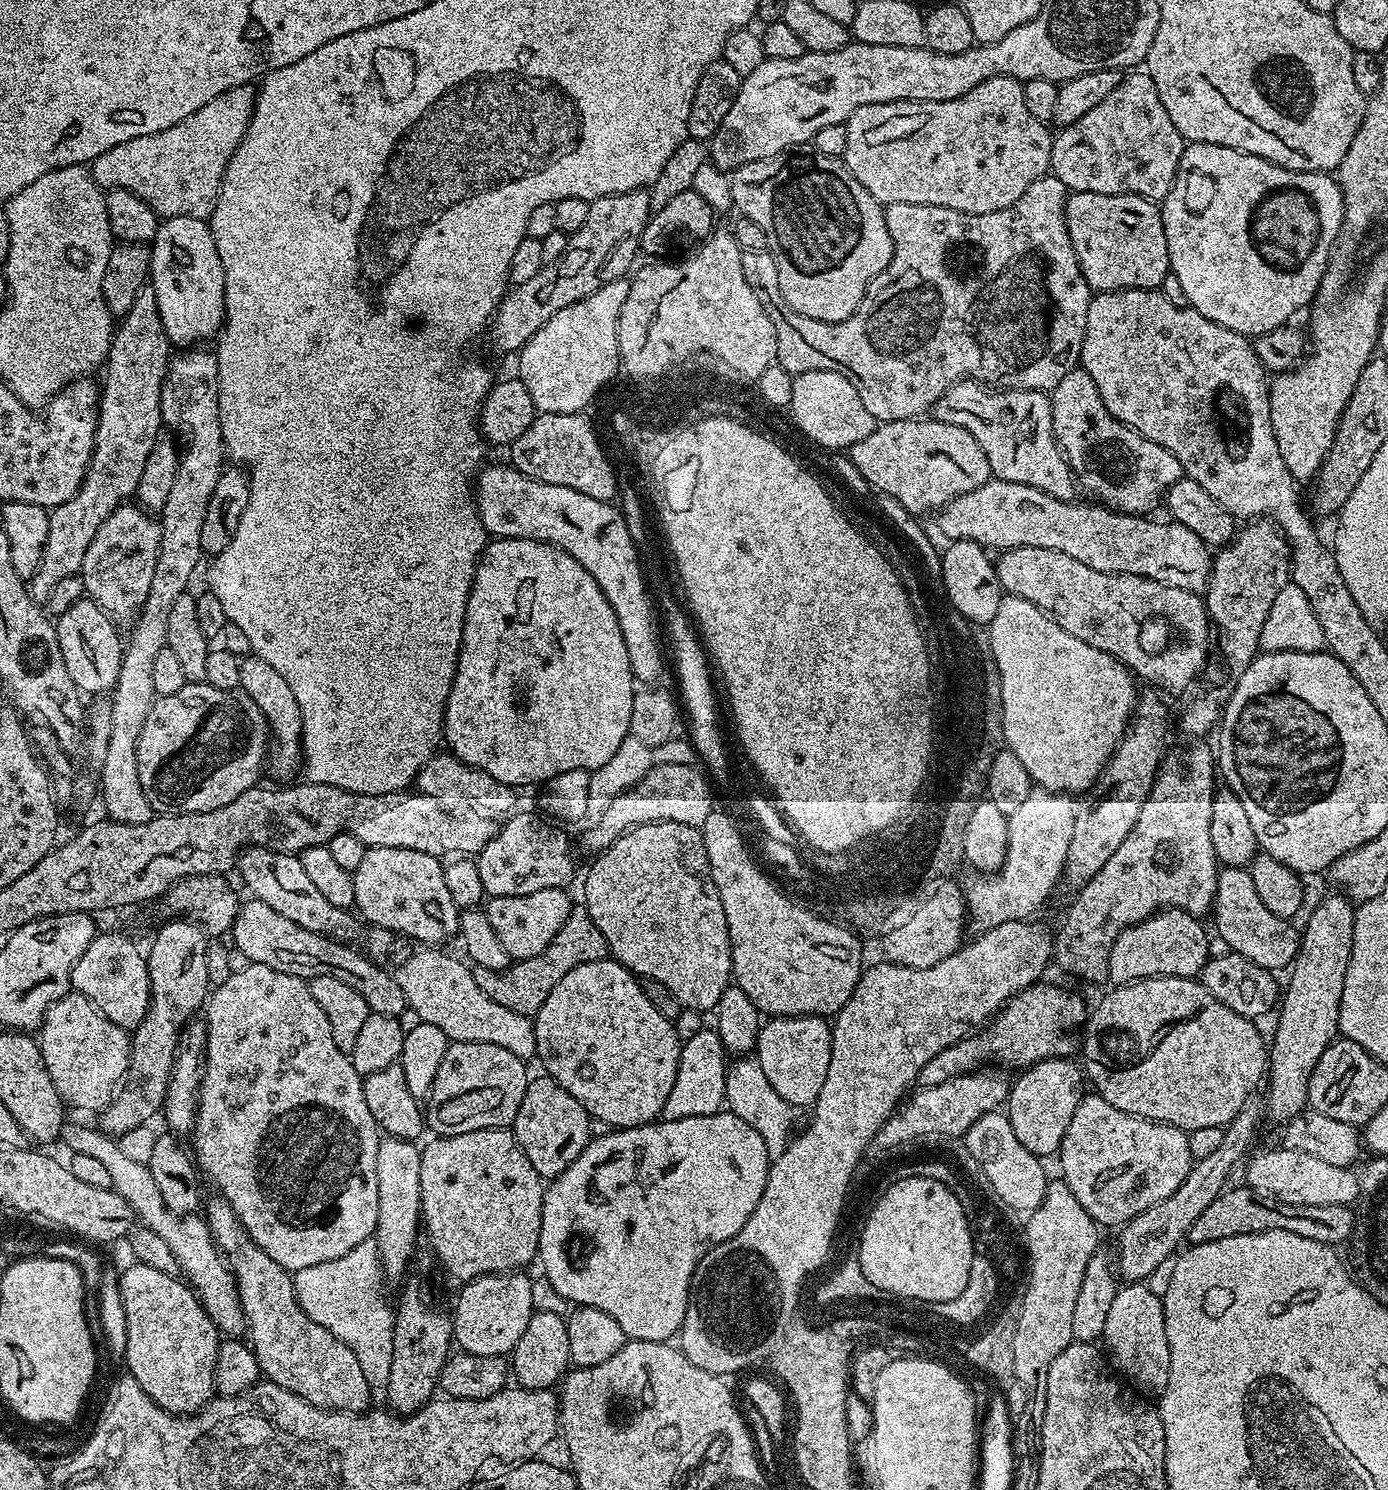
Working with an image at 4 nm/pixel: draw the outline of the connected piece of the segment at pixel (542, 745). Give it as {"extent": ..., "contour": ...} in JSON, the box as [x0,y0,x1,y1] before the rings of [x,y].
{"extent":[443,536,637,786],"contour":[[[517,536],[489,539],[476,565],[476,577],[472,580],[472,589],[466,602],[466,618],[462,626],[462,642],[460,657],[456,663],[454,682],[450,686],[450,694],[444,711],[443,743],[448,744],[447,751],[471,768],[490,774],[498,782],[509,786],[516,784],[540,784],[552,780],[556,775],[570,770],[591,770],[598,766],[606,766],[610,758],[622,746],[622,742],[630,735],[630,710],[634,706],[637,689],[634,685],[630,658],[626,650],[626,642],[622,638],[622,630],[618,626],[618,618],[598,582],[568,552],[563,552],[552,544],[541,540],[527,540]]]}

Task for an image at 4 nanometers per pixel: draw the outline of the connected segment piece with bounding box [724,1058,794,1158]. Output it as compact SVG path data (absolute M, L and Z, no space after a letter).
M755 1058L737 1059L727 1069L724 1099L735 1116L742 1118L746 1126L754 1126L754 1130L762 1134L762 1142L766 1142L769 1157L781 1156L786 1151L788 1141L794 1135L792 1129L794 1109L784 1101L782 1094L778 1094L778 1090L774 1090L774 1086L770 1086L770 1078L762 1074L762 1066Z

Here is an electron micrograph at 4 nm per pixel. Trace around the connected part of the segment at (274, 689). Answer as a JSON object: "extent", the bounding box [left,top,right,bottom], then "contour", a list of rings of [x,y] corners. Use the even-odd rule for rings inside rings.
{"extent":[240,654,302,782],"contour":[[[249,654],[240,661],[242,678],[240,688],[252,699],[252,704],[264,715],[268,728],[272,731],[272,745],[266,748],[266,768],[277,776],[277,781],[288,782],[295,772],[302,768],[302,712],[298,710],[298,698],[294,698],[294,690],[286,683],[286,678],[270,666],[270,662],[262,662],[255,654]]]}

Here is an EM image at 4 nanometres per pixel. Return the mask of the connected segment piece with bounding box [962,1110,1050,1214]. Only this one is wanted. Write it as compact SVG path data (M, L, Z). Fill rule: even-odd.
M997 1110L978 1118L974 1126L965 1132L962 1143L968 1147L974 1163L980 1167L986 1183L992 1187L992 1192L1008 1208L1016 1212L1031 1214L1040 1205L1044 1191L1048 1188L1049 1177L1044 1177L1044 1168L1041 1157L1030 1154L1018 1137L1014 1134L1014 1126L1010 1126L1007 1115Z

